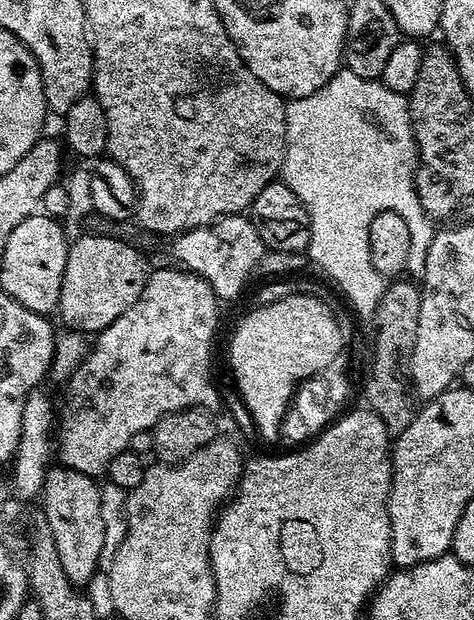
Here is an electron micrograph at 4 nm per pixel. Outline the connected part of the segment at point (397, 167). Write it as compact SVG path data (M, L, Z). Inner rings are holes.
M341 70L314 94L286 104L288 145L284 151L282 179L306 206L310 214L310 242L306 253L338 289L357 317L371 318L386 287L386 277L374 270L370 262L370 222L383 212L402 214L410 234L427 242L434 235L434 221L426 214L416 193L416 139L408 101L379 80L358 78L358 74Z

